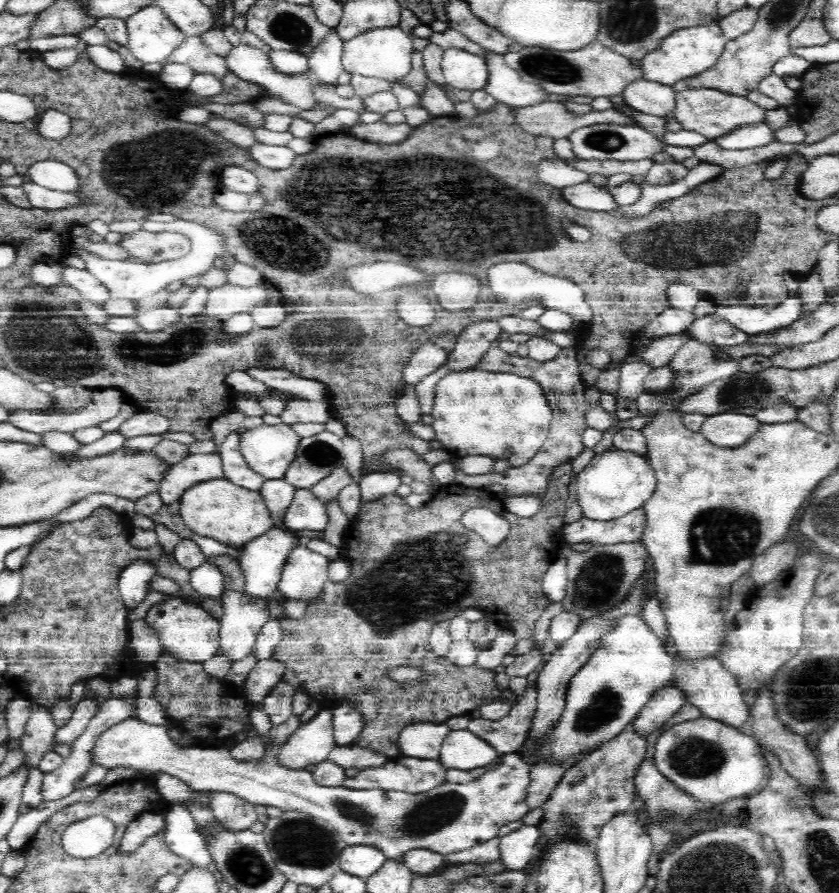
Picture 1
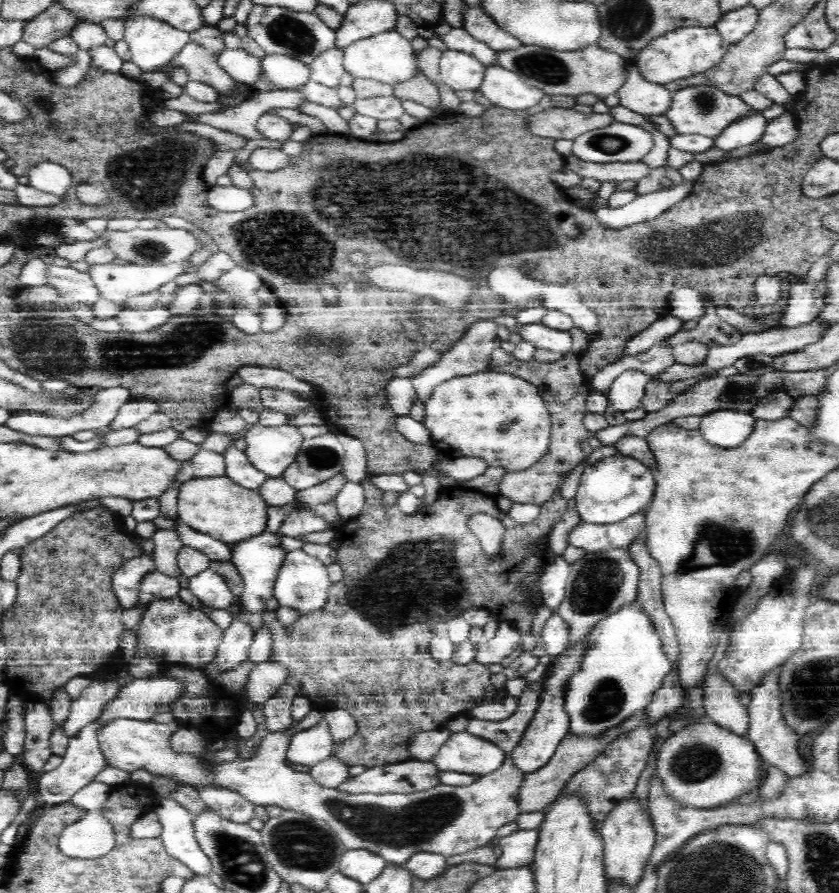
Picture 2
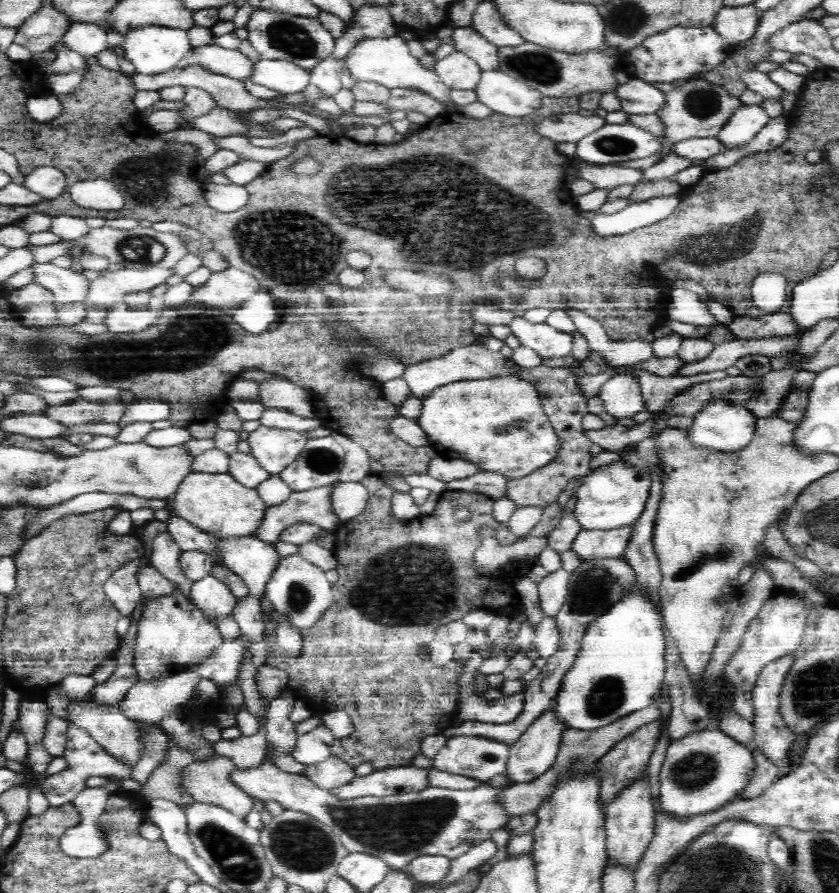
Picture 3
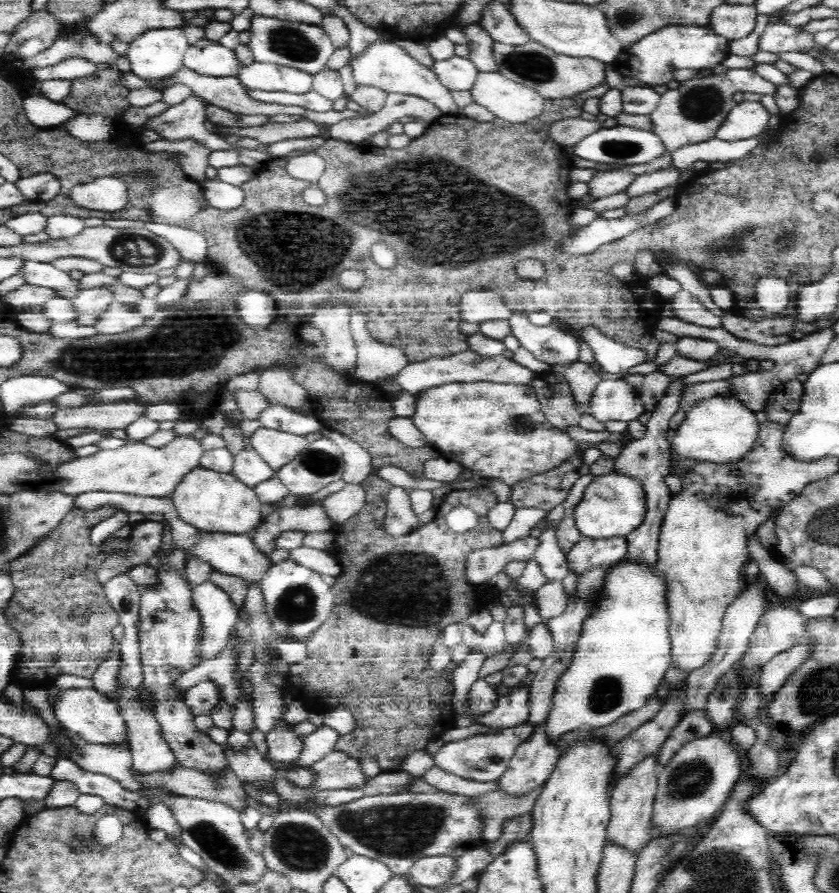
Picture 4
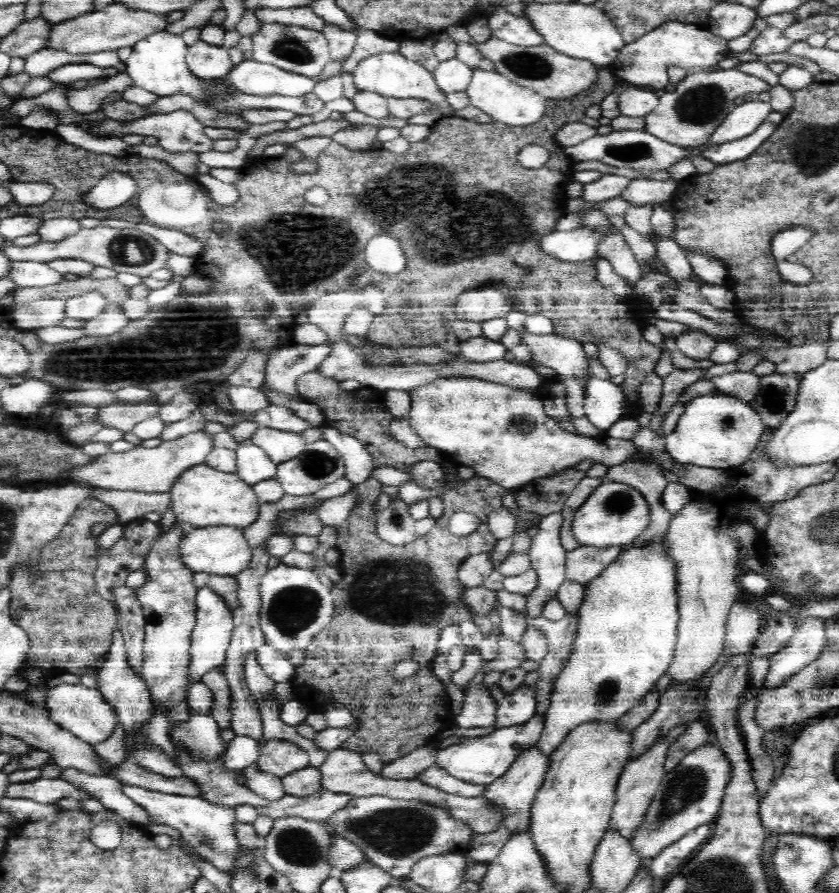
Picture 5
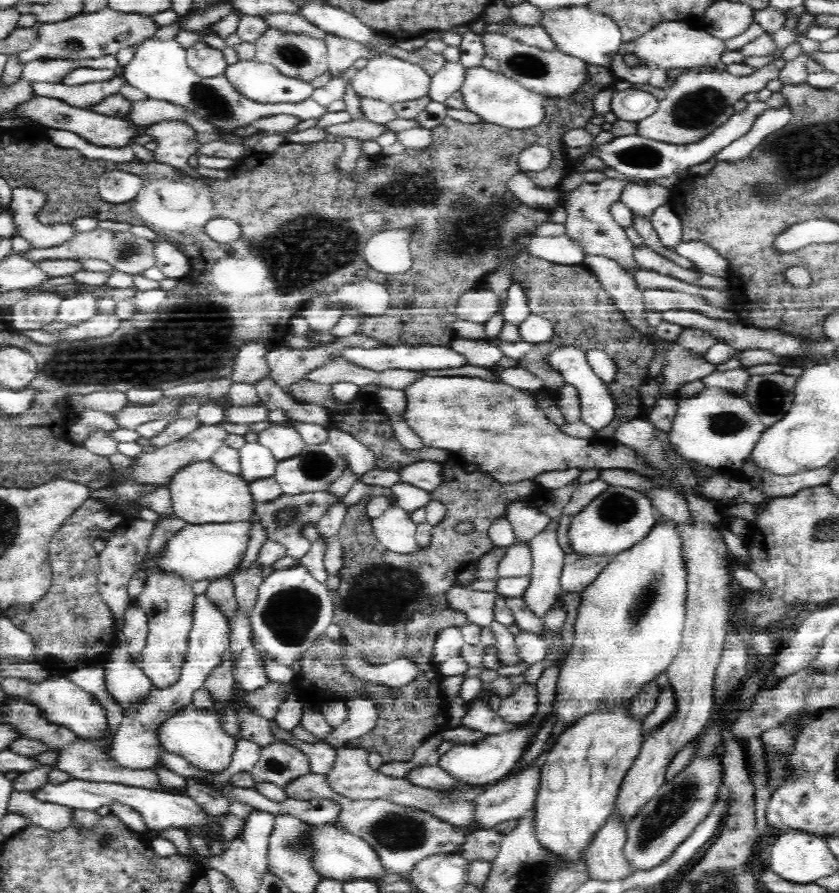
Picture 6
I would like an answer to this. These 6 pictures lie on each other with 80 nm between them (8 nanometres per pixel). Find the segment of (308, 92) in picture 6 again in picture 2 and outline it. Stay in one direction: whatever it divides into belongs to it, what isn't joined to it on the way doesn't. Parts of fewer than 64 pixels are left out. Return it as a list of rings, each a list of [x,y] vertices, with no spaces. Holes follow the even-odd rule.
[[[280,52],[266,53],[263,57],[265,78],[284,89],[296,89],[310,80],[310,67],[296,56]]]

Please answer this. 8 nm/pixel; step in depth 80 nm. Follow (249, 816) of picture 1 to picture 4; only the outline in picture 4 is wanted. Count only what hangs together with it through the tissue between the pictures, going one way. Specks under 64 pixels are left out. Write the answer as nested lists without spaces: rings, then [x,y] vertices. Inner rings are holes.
[[[226,764],[222,766],[220,770],[216,772],[206,772],[205,770],[200,770],[199,768],[188,768],[182,767],[181,769],[175,770],[173,773],[152,773],[147,777],[144,775],[140,777],[138,773],[135,773],[136,780],[141,782],[143,786],[148,786],[148,784],[165,784],[167,788],[177,792],[178,794],[183,794],[188,798],[196,798],[200,800],[208,800],[210,802],[220,802],[241,814],[244,814],[244,811],[251,806],[250,797],[244,790],[242,785],[242,780],[236,776],[236,773],[233,771],[233,768]]]

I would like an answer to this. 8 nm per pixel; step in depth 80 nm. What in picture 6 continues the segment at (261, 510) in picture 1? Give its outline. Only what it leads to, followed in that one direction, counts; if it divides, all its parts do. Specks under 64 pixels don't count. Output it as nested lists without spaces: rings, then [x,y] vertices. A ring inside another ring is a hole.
[[[209,461],[196,462],[180,470],[169,484],[174,518],[190,525],[243,523],[256,520],[256,505],[250,483],[240,475],[229,474],[214,467]]]

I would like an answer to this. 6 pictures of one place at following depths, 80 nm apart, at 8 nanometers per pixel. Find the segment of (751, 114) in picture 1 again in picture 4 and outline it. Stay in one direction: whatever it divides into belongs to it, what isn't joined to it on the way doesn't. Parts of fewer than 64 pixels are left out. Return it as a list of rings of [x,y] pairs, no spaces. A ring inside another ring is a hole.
[[[754,68],[730,69],[721,77],[715,78],[714,75],[709,77],[695,76],[692,80],[672,84],[668,92],[664,92],[664,95],[661,96],[662,100],[657,104],[656,110],[649,114],[655,124],[653,131],[660,137],[660,141],[664,145],[662,155],[649,162],[624,166],[622,168],[624,173],[632,172],[637,177],[640,174],[664,168],[672,163],[673,152],[678,150],[680,145],[714,137],[720,125],[728,118],[732,108],[738,104],[734,100],[734,94],[737,91],[754,92],[766,97],[774,97],[778,92],[778,86],[772,84],[770,80],[766,80]]]

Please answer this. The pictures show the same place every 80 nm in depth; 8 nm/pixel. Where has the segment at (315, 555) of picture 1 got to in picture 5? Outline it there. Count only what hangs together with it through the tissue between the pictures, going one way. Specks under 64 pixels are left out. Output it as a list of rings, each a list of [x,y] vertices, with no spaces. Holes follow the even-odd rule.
[[[280,563],[269,569],[262,576],[260,592],[262,630],[267,643],[283,653],[290,648],[307,648],[310,640],[328,626],[336,607],[331,587],[322,584],[315,571],[290,564]]]

